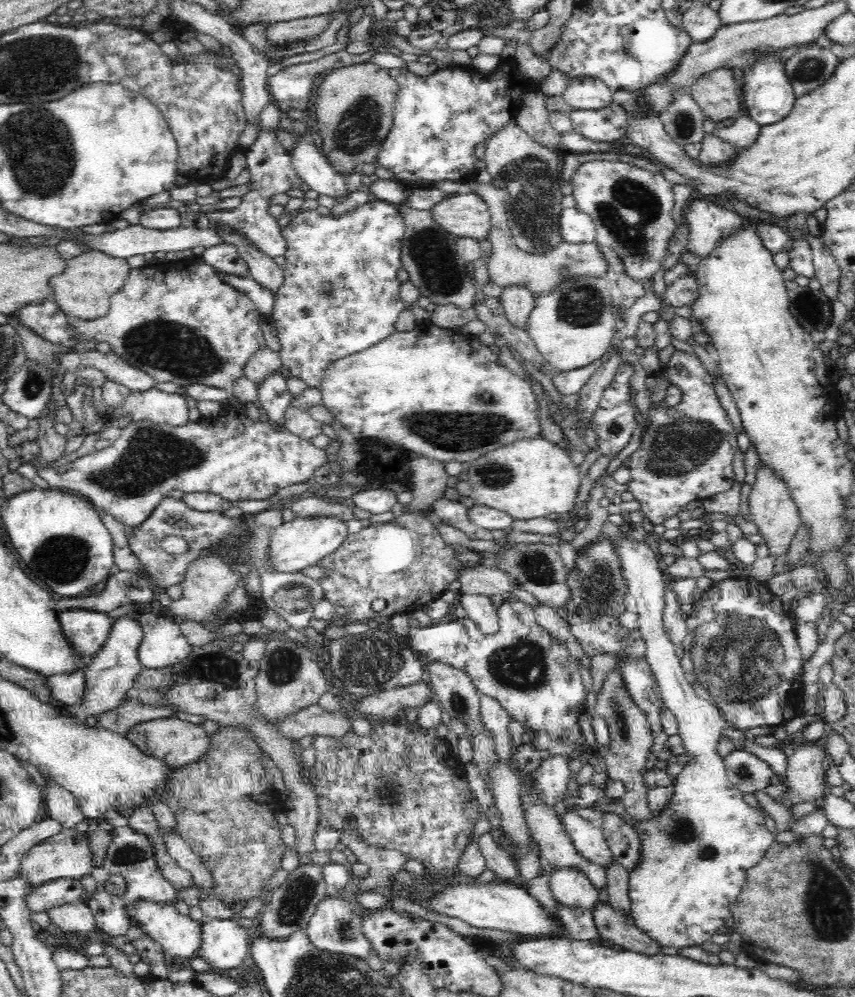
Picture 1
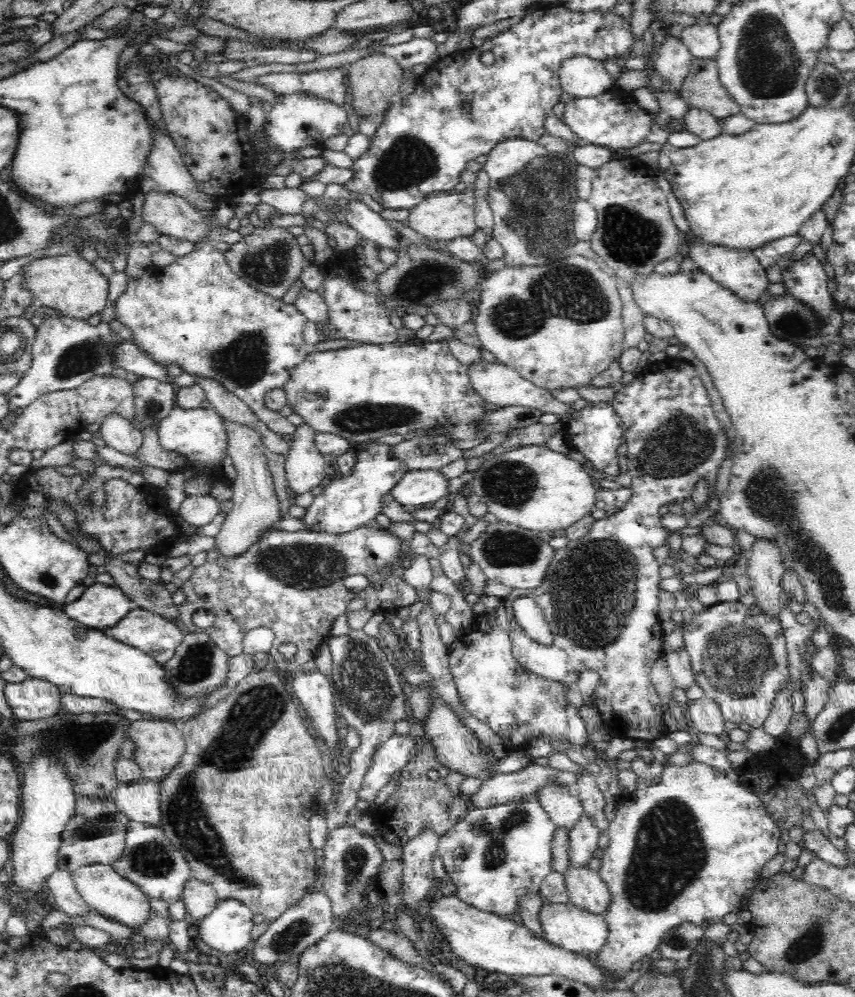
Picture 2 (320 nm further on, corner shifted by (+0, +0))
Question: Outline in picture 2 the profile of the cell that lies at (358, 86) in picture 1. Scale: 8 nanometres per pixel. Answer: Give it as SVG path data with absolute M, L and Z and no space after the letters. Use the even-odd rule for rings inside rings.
M372 53L348 64L348 82L350 82L350 100L356 116L372 116L386 112L394 102L398 89L401 88L402 69L396 59L386 54Z

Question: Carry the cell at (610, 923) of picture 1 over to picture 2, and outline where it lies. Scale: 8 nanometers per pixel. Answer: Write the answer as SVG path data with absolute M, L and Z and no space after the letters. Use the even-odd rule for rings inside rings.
M571 869L564 872L569 902L579 909L594 914L606 914L612 898L609 888L599 876L599 872L584 869Z

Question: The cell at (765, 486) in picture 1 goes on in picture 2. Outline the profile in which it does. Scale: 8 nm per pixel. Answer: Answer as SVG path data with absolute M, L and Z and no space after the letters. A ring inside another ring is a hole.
M756 537L756 542L753 544L751 555L747 556L747 561L747 574L750 579L751 593L755 596L754 605L760 608L762 614L778 615L781 611L778 594L783 590L781 578L783 577L786 568L784 562L782 562L780 546L777 545L776 539L772 539L772 537Z

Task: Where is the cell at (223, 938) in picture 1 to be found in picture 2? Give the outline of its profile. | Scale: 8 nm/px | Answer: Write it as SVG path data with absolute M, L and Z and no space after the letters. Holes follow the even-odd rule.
M219 900L214 910L207 914L199 923L199 936L210 948L226 952L226 954L238 953L252 939L254 928L254 913L246 908L246 905L236 900Z

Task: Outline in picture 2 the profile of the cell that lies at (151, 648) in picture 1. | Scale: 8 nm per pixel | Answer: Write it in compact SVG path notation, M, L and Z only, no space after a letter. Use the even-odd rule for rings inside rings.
M134 605L117 625L104 629L103 633L142 650L164 665L174 656L185 629L180 623Z

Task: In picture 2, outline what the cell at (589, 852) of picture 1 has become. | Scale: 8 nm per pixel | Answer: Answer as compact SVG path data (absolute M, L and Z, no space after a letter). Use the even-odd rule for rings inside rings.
M552 782L550 786L540 788L537 794L550 820L557 827L570 830L585 816L581 801L576 797L575 790L569 790L569 786Z

